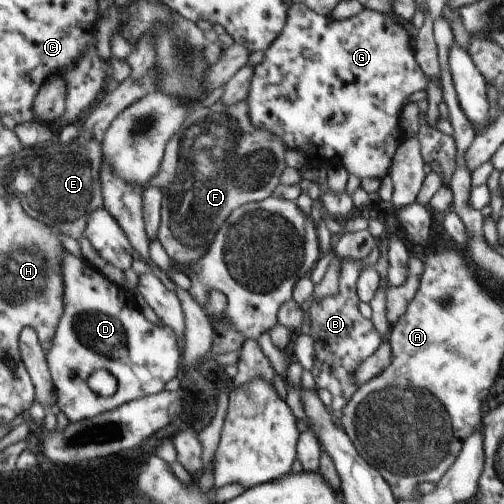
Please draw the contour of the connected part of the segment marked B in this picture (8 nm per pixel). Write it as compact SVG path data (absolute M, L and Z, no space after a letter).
M344 258L340 264L339 292L322 300L314 300L307 309L310 321L310 336L314 340L314 350L317 351L317 361L311 373L317 388L324 388L332 394L331 408L336 414L340 414L350 398L361 388L354 380L354 370L368 360L379 349L382 337L376 330L374 323L365 318L358 310L359 298L357 296L357 278L363 266L361 260Z

